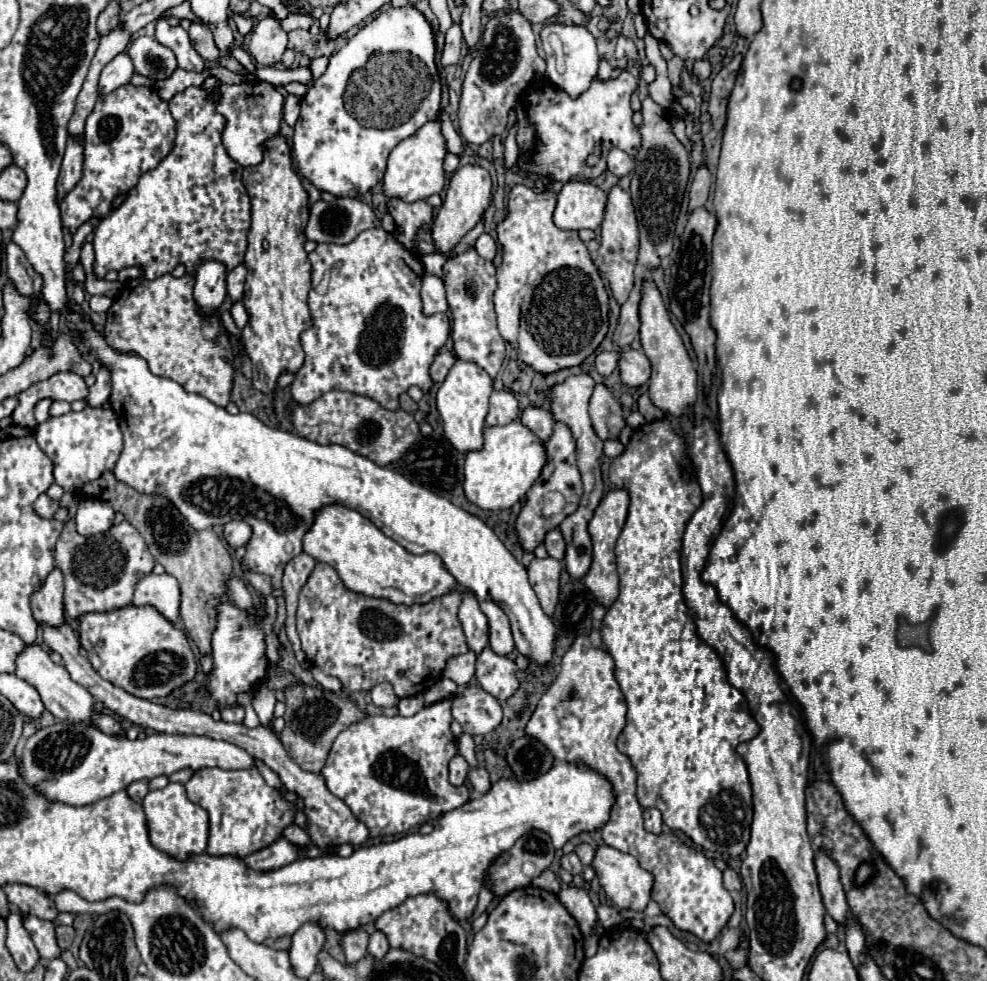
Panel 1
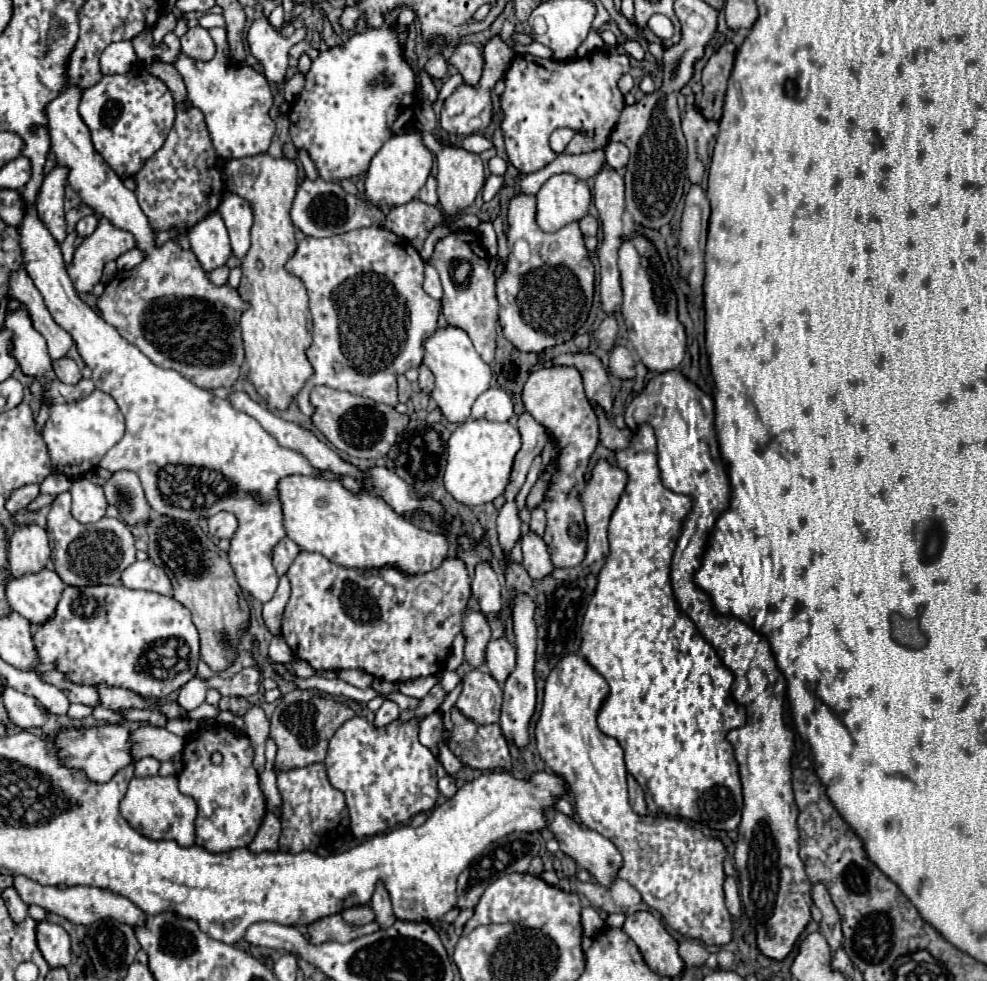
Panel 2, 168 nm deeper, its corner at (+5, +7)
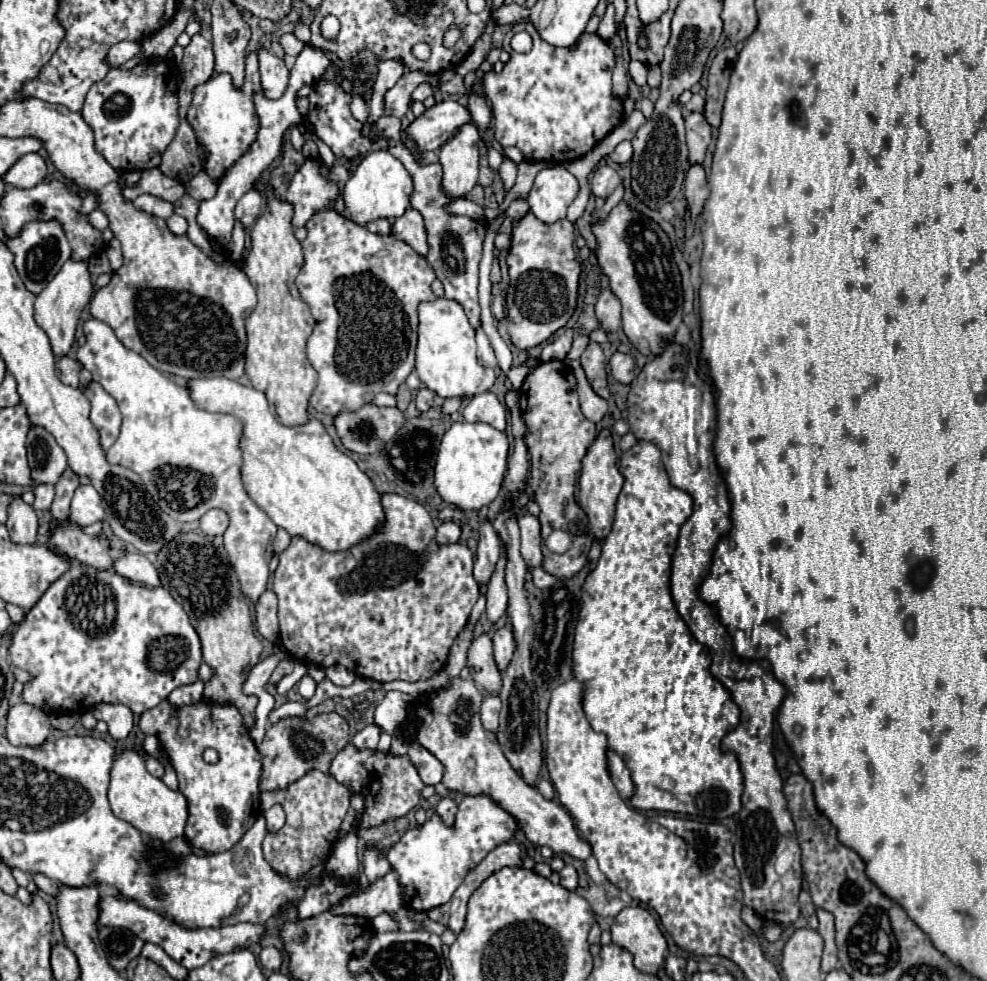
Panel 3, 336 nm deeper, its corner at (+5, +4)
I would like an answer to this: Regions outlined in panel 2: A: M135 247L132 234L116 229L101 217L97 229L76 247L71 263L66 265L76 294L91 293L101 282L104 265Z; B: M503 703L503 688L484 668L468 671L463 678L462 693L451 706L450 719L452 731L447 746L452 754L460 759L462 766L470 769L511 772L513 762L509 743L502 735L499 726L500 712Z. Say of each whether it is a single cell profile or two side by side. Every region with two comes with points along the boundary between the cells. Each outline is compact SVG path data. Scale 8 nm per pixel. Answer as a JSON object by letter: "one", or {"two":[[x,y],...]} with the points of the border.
{"A":"one","B":{"two":[[453,705],[466,716],[480,724],[498,724]]}}

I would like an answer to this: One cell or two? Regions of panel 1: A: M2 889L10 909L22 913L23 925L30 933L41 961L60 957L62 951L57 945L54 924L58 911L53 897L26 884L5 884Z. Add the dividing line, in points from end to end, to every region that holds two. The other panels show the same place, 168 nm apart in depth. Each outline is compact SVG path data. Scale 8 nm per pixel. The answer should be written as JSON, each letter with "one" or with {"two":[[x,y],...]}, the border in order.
{"A":{"two":[[22,915],[36,915],[53,921]]}}

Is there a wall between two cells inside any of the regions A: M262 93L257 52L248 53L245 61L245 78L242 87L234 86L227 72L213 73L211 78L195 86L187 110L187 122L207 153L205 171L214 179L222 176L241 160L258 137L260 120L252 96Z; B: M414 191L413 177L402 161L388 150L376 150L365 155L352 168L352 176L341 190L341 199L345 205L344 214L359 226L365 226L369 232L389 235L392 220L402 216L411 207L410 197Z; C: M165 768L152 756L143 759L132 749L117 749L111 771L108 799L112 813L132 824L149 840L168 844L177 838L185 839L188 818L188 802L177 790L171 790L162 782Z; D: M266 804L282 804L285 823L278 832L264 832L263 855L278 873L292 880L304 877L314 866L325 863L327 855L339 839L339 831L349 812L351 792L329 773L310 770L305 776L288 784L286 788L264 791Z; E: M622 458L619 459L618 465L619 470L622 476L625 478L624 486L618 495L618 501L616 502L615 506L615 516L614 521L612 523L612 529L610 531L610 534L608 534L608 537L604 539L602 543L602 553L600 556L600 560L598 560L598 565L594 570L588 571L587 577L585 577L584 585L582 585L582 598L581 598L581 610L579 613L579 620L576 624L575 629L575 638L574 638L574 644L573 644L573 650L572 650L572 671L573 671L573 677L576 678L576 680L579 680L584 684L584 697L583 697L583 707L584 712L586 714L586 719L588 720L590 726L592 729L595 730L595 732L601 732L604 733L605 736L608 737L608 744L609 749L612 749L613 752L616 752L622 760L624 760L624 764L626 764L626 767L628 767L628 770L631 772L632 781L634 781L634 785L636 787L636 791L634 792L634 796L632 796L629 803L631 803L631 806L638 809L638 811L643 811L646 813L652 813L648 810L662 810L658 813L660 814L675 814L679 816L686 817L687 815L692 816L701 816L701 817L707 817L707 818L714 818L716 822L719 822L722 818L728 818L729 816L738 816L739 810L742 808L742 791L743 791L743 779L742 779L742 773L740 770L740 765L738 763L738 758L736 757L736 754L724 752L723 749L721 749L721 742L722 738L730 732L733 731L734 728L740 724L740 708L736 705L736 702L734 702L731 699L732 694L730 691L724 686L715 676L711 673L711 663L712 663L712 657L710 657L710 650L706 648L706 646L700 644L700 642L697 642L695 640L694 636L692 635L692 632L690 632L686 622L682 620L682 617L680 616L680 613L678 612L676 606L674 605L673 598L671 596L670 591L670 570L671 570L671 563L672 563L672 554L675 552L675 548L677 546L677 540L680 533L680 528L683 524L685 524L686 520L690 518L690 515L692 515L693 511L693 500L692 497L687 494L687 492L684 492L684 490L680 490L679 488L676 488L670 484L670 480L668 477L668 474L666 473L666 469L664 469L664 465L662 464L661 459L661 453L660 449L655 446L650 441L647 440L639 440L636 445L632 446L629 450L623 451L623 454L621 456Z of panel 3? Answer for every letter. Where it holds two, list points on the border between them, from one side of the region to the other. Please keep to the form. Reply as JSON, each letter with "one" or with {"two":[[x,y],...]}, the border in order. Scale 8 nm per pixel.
{"A":"one","B":{"two":[[391,220],[386,217],[377,217],[364,225]]},"C":{"two":[[145,759],[144,767],[156,777],[161,778]]},"D":"one","E":"one"}

